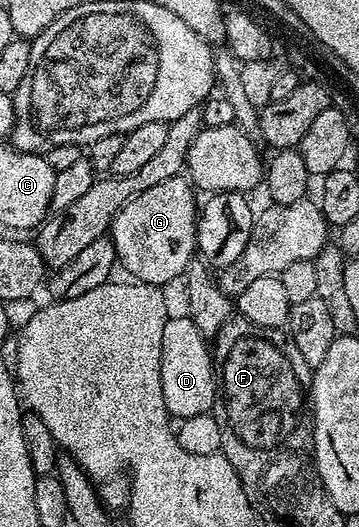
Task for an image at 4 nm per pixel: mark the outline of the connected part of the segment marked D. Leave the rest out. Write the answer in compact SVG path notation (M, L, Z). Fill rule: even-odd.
M168 315L165 330L161 330L161 394L165 398L168 417L180 421L185 418L193 418L196 414L211 412L215 406L216 391L217 381L215 379L213 352L208 341L204 340L197 330L197 326L193 326L190 315Z

